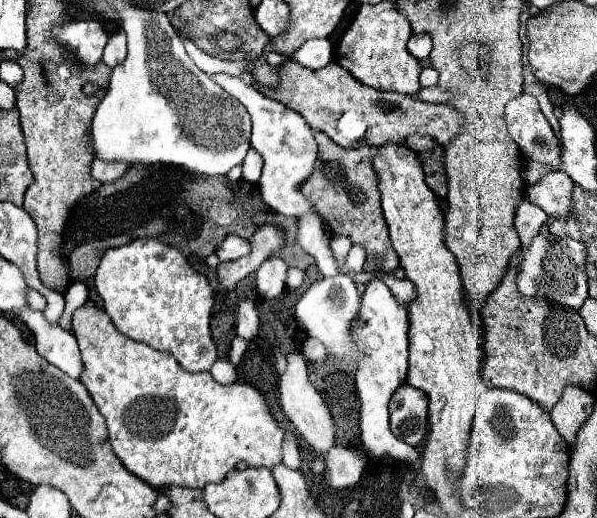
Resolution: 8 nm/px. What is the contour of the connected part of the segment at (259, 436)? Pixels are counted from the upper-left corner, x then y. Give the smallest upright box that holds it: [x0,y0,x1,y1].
[73,305,283,489]

